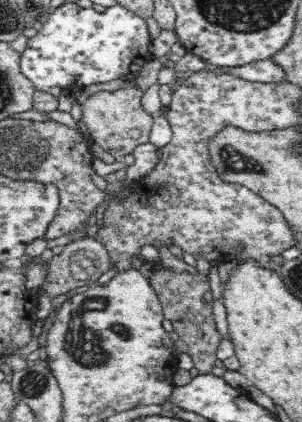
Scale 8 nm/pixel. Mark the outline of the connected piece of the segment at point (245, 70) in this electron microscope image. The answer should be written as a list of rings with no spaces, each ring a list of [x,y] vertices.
[[[270,59],[254,61],[238,67],[218,67],[206,63],[204,69],[208,72],[230,74],[251,82],[278,83],[284,80],[284,71]]]

